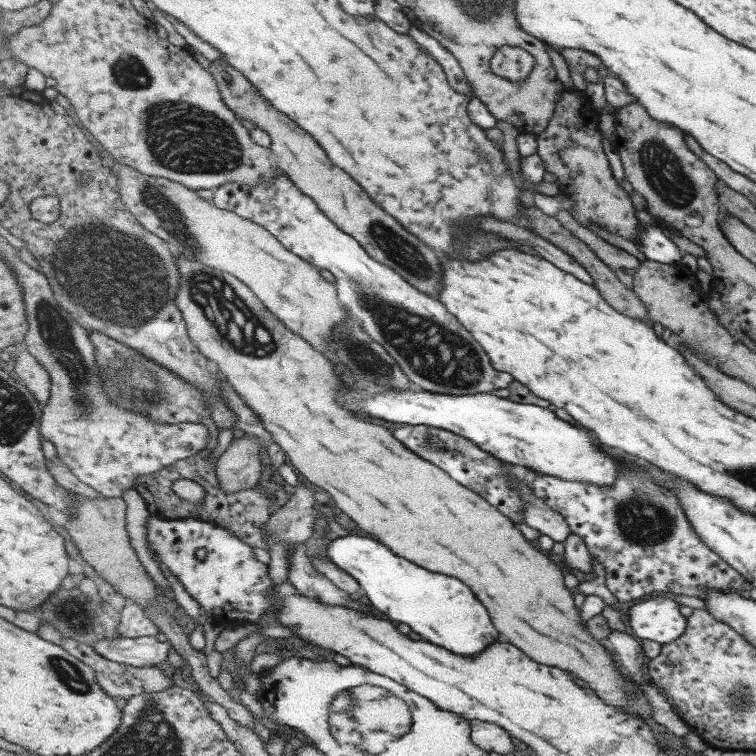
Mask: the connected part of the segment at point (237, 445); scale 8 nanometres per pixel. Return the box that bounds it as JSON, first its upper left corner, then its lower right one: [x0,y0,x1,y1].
[215,434,263,493]

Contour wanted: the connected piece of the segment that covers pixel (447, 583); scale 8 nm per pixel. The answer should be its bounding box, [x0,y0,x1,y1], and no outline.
[328,533,499,656]

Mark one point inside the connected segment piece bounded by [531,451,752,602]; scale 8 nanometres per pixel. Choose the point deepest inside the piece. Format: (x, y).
(637, 529)

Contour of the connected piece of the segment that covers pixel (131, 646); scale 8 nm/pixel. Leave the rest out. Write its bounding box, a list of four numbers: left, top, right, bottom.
[95,636,171,667]

